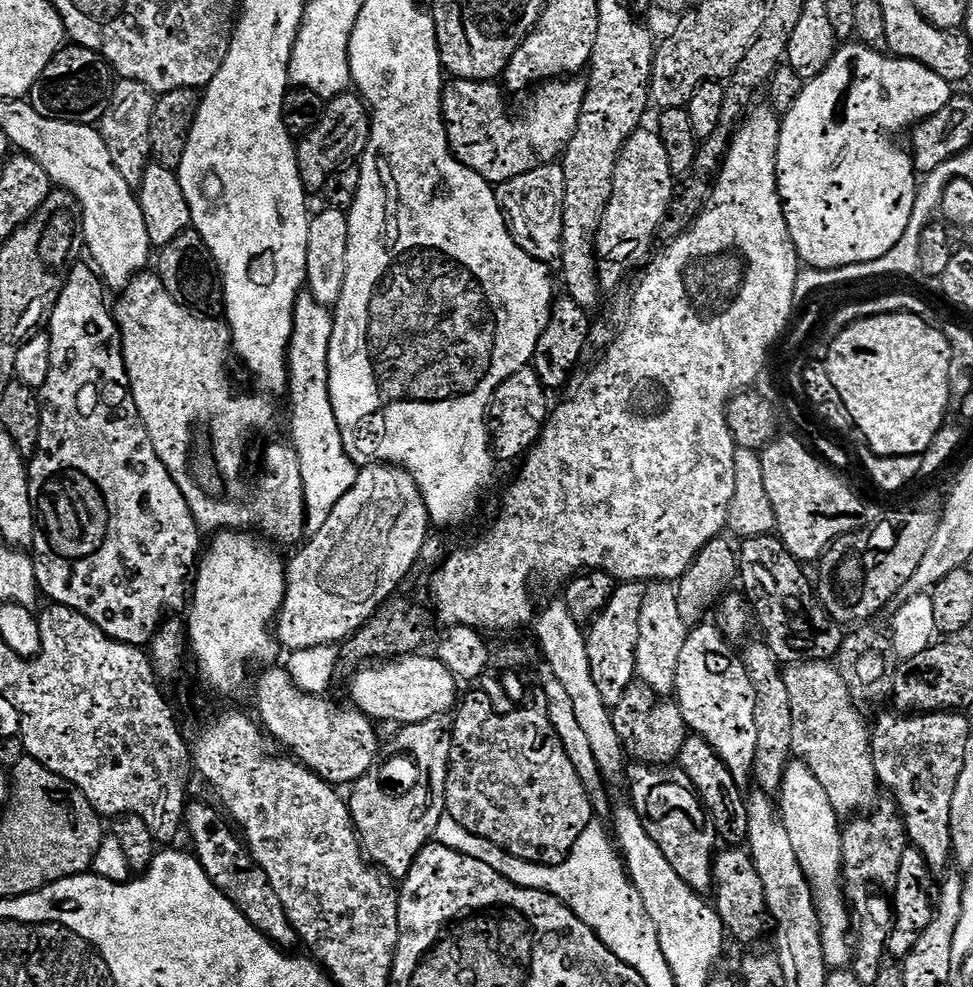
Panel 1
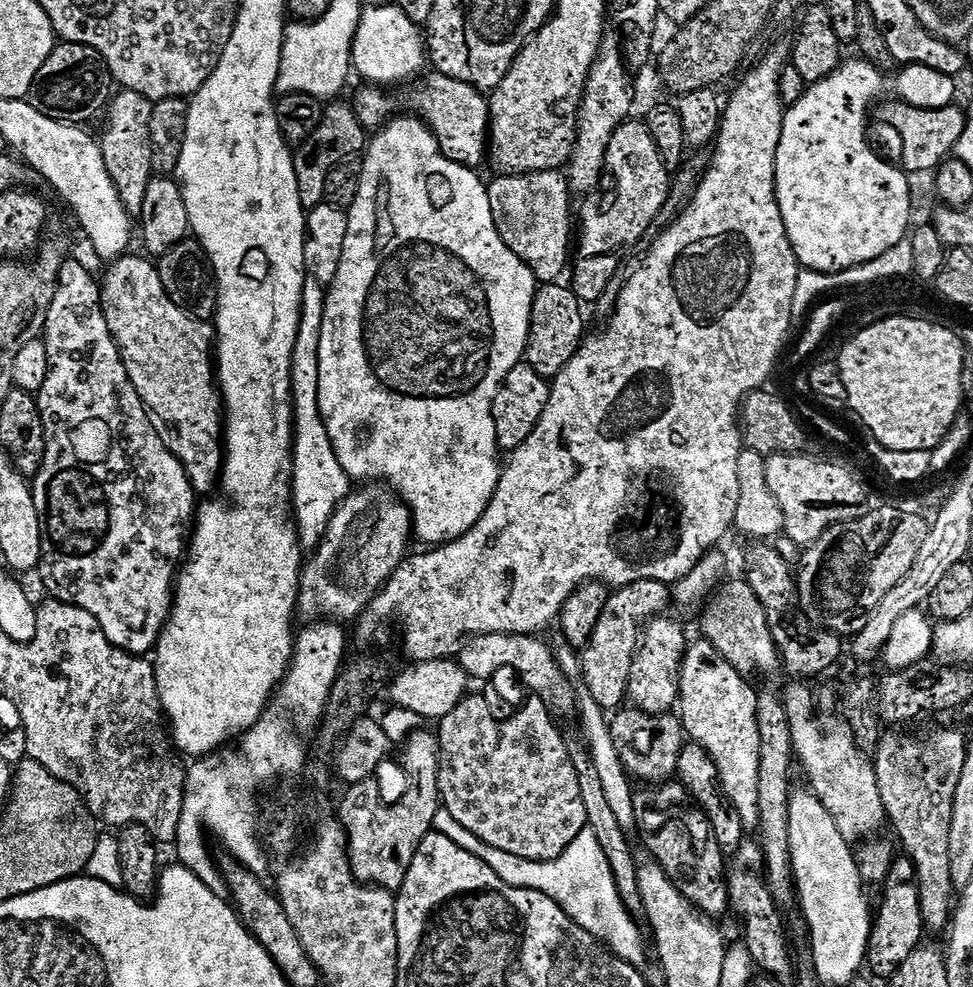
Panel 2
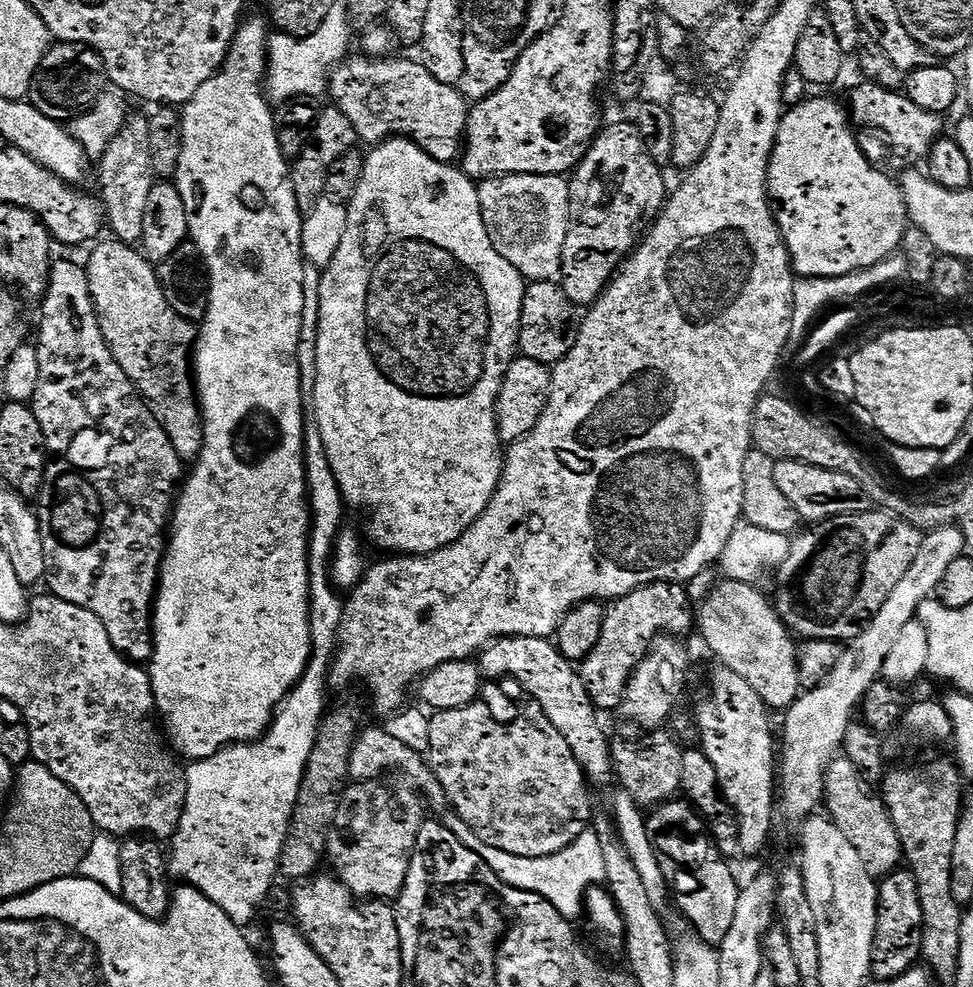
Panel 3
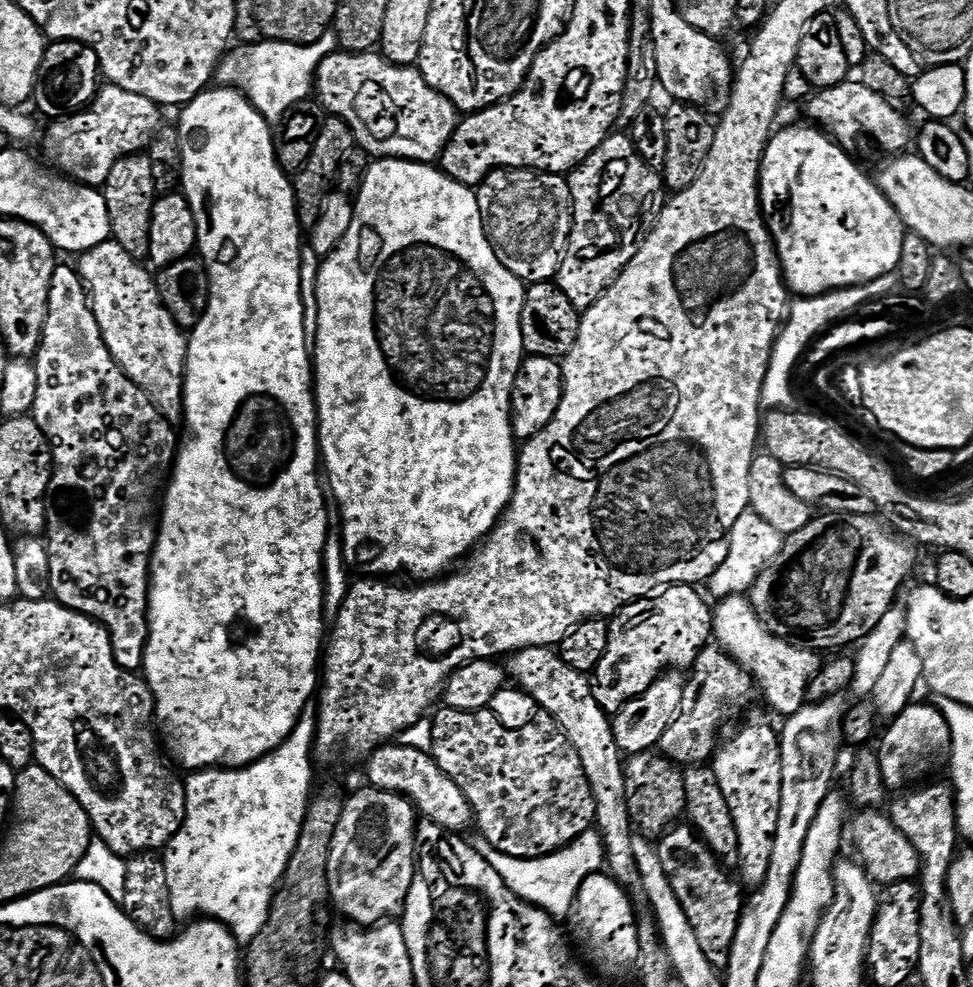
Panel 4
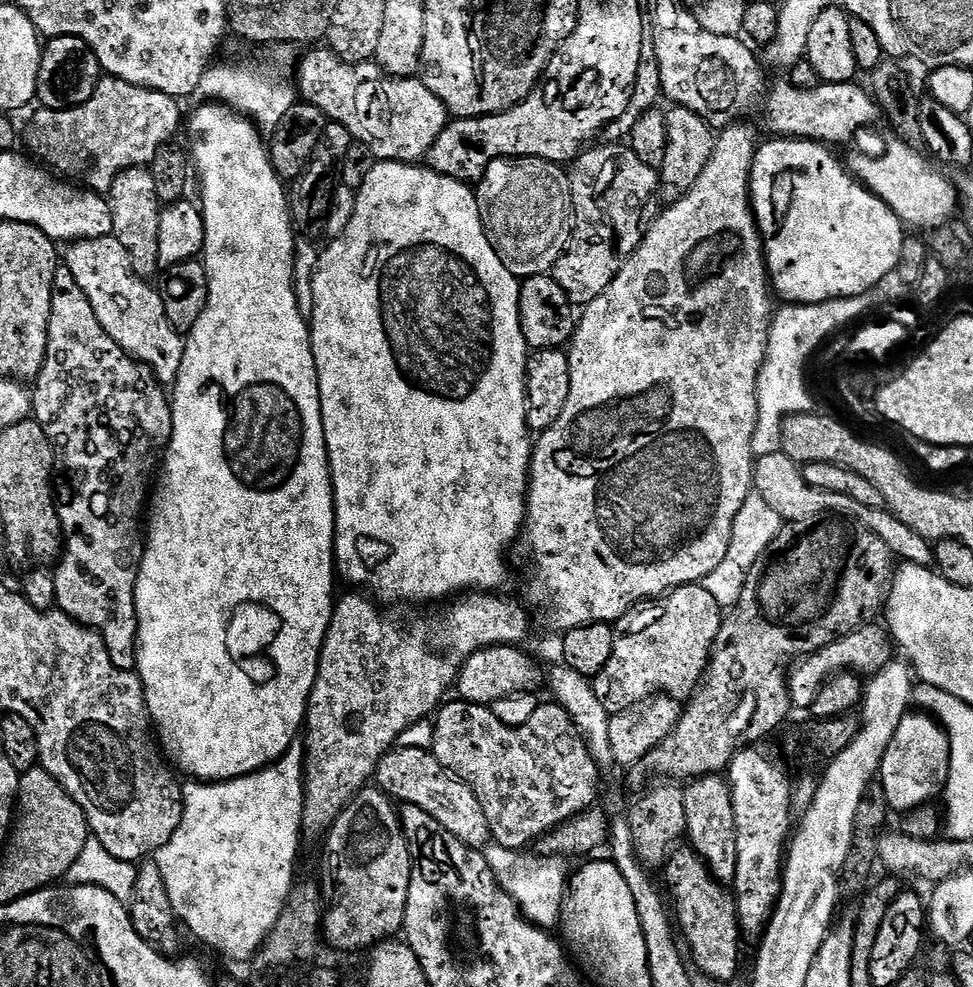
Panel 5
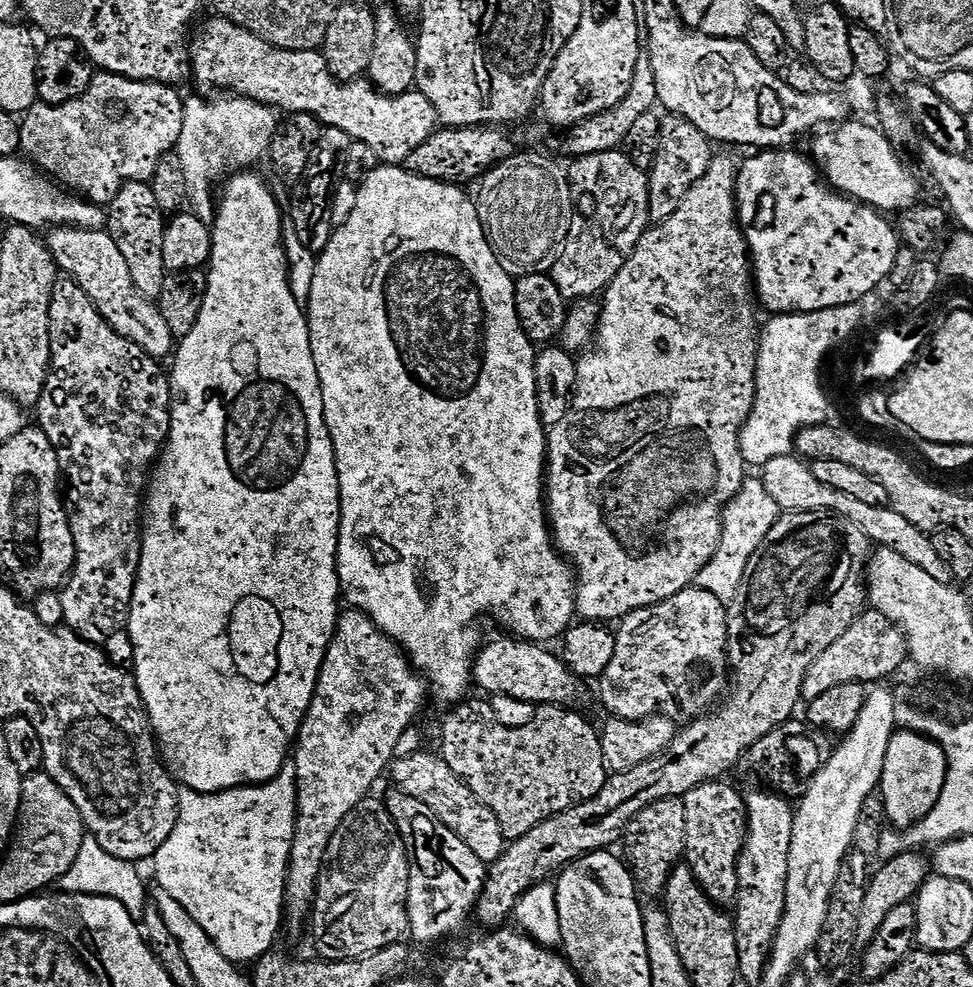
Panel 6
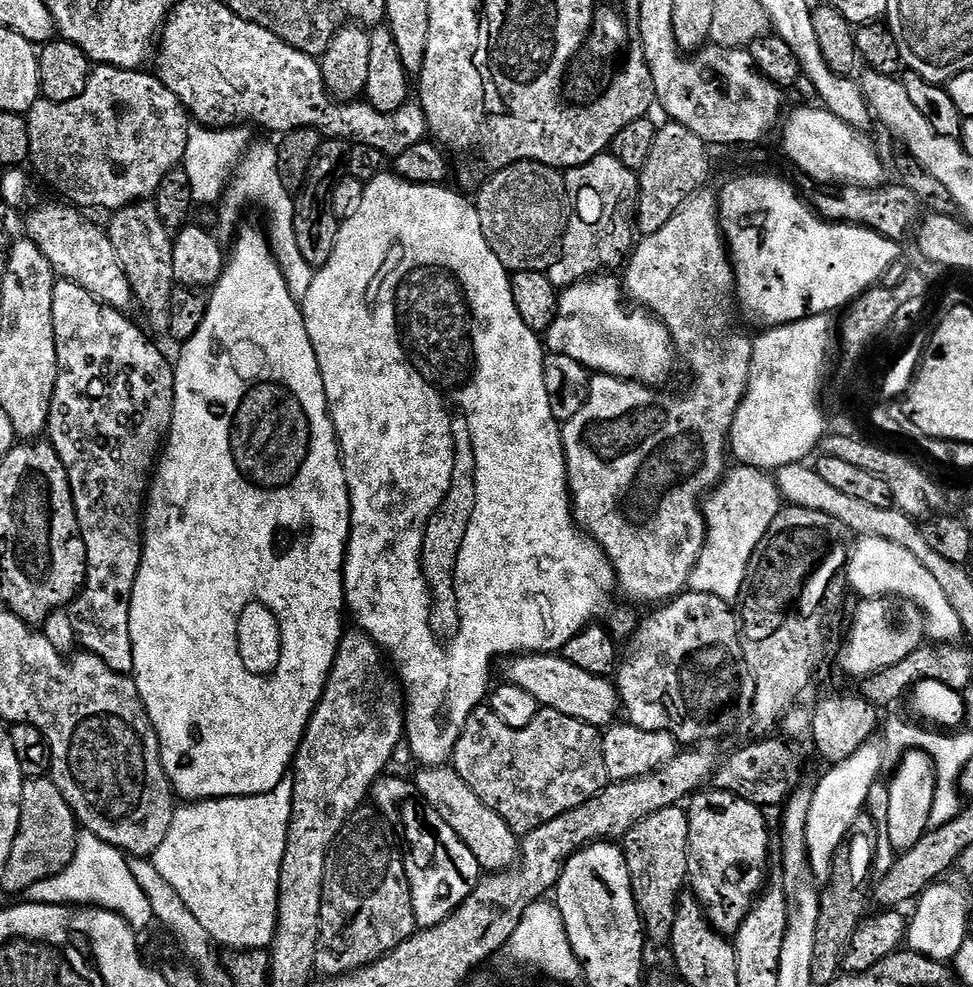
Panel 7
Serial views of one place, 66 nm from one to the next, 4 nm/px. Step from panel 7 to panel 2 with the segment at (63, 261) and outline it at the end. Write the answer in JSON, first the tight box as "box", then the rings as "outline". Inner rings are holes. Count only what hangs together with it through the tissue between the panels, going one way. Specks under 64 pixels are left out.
{"box":[100,255,222,486],"outline":[[[128,255],[113,259],[104,280],[102,276],[100,305],[104,308],[106,326],[110,326],[110,334],[120,348],[120,357],[124,359],[134,390],[138,390],[154,417],[162,442],[187,468],[188,479],[193,485],[201,486],[215,476],[217,479],[222,468],[222,397],[214,379],[216,330],[209,321],[195,320],[170,302],[162,286],[160,269],[151,259]]]}

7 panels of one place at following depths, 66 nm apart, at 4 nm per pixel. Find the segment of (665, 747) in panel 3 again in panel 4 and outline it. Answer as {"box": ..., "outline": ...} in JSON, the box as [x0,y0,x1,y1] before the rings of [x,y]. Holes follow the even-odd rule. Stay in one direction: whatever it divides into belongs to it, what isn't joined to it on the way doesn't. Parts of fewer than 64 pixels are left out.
{"box":[624,751,688,838],"outline":[[[655,751],[639,752],[636,756],[627,757],[624,765],[626,777],[626,802],[628,813],[632,819],[635,831],[641,836],[659,838],[677,823],[679,816],[685,815],[688,803],[686,802],[686,786],[681,765],[673,764],[667,756],[657,754]]]}

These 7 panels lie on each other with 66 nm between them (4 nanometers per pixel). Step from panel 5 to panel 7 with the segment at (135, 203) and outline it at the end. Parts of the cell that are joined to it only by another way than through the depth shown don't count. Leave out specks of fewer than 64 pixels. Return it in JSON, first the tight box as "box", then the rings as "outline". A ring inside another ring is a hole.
{"box":[106,202,176,333],"outline":[[[152,202],[127,204],[124,208],[115,209],[111,216],[112,221],[106,224],[106,231],[114,246],[114,254],[118,254],[118,262],[130,282],[135,303],[138,308],[140,304],[149,326],[154,331],[167,333],[170,322],[170,294],[176,284],[170,229],[164,225],[162,218],[158,218],[158,210]]]}

